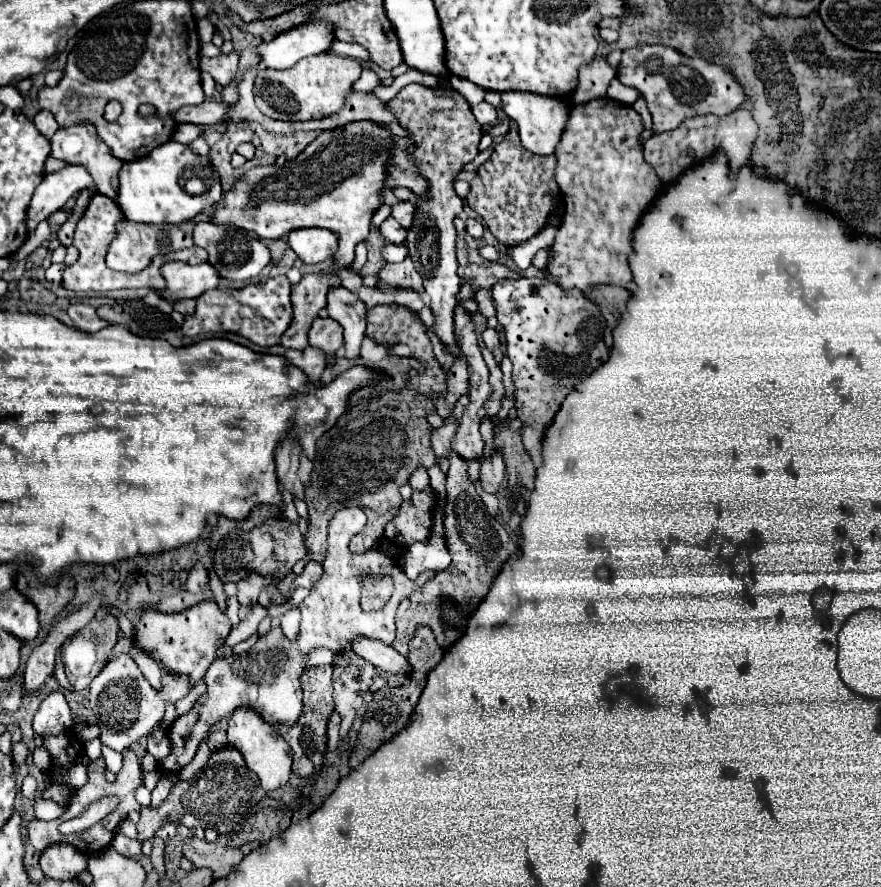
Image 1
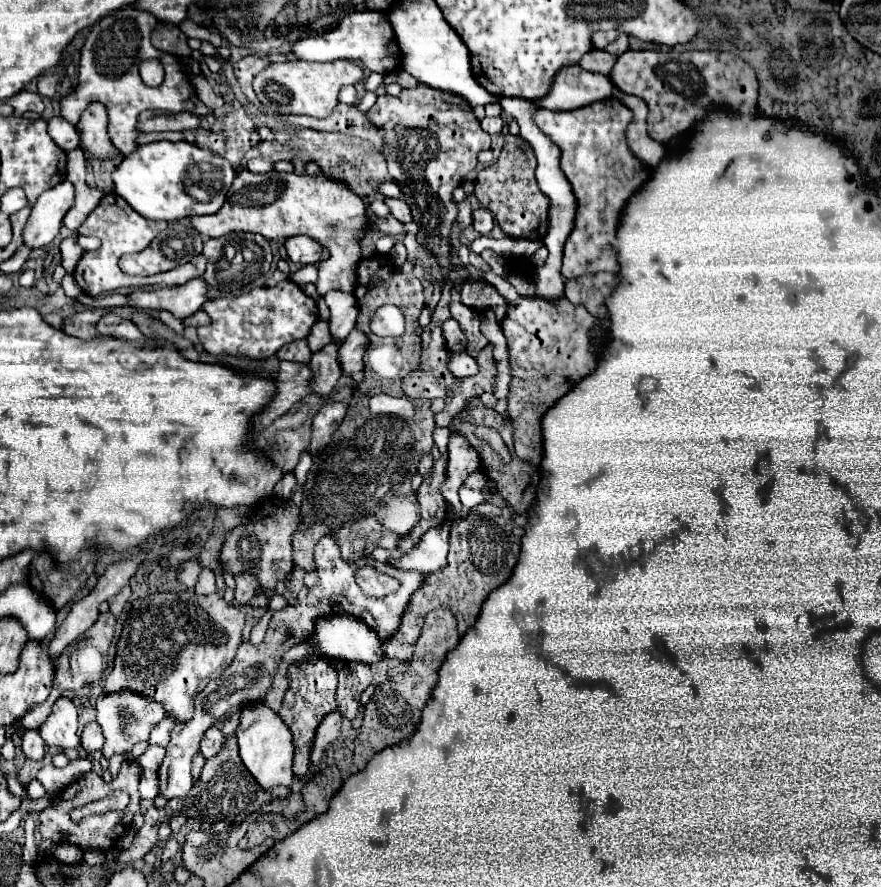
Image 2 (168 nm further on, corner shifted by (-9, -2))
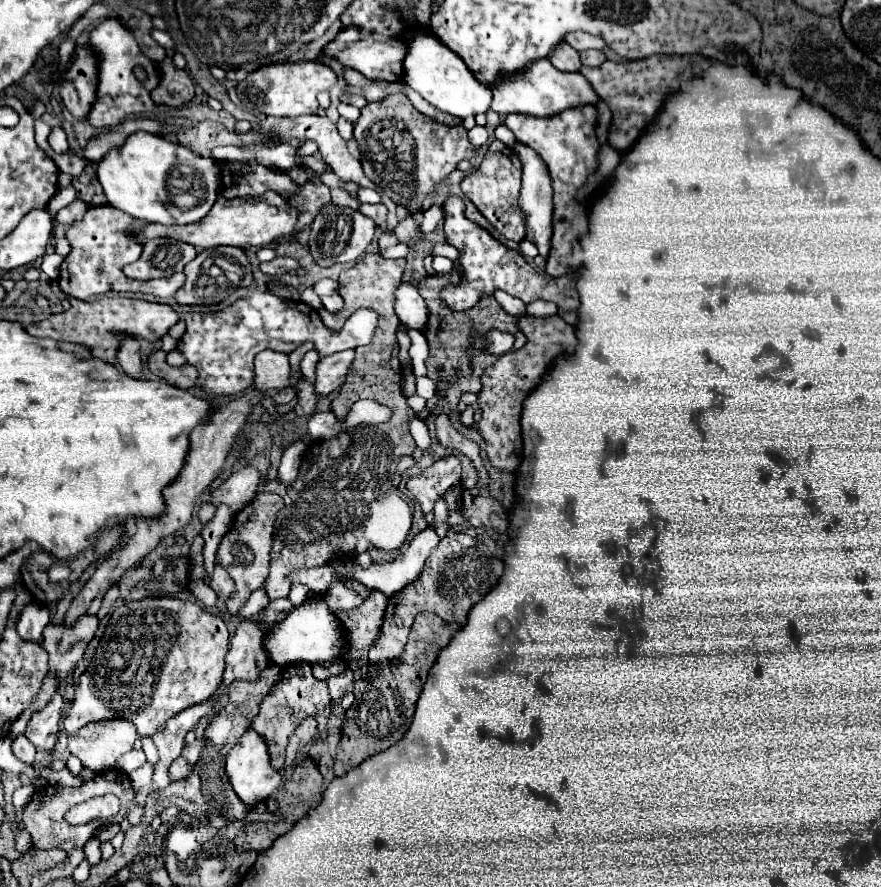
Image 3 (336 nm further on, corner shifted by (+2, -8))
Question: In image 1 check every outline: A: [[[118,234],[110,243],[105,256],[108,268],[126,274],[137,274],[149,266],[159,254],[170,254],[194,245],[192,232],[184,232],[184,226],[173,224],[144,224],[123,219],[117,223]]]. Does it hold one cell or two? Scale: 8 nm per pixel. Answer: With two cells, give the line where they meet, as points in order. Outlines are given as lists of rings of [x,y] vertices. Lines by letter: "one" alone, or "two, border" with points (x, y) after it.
A: one

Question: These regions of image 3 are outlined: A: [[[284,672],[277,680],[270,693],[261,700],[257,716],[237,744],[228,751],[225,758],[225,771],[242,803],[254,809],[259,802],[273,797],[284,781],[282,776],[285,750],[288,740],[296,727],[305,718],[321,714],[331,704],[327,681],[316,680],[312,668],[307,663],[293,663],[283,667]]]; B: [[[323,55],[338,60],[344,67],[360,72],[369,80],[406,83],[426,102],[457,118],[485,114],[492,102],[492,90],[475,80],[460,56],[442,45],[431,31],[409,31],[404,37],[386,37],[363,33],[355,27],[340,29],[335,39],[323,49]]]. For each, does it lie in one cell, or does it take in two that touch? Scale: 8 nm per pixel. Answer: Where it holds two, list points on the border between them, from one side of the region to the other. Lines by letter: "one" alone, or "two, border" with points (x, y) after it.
A: two, border (251, 729), (262, 737), (267, 748), (270, 764), (281, 772)
B: two, border (403, 37), (407, 51), (403, 59), (402, 81)

